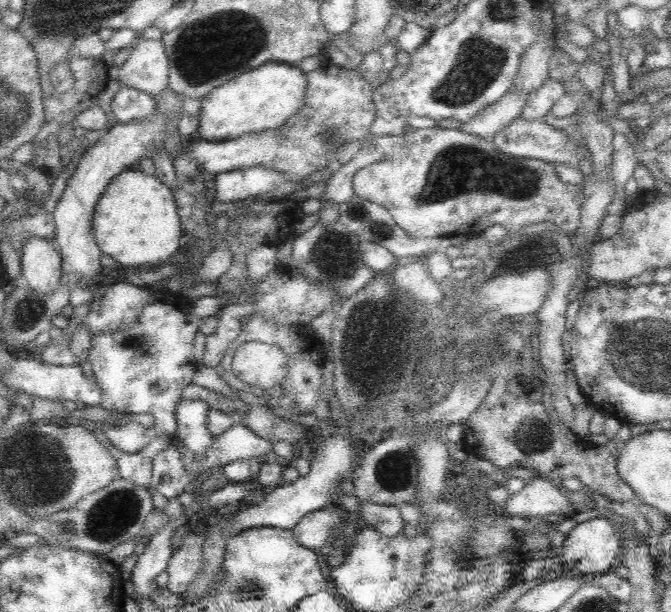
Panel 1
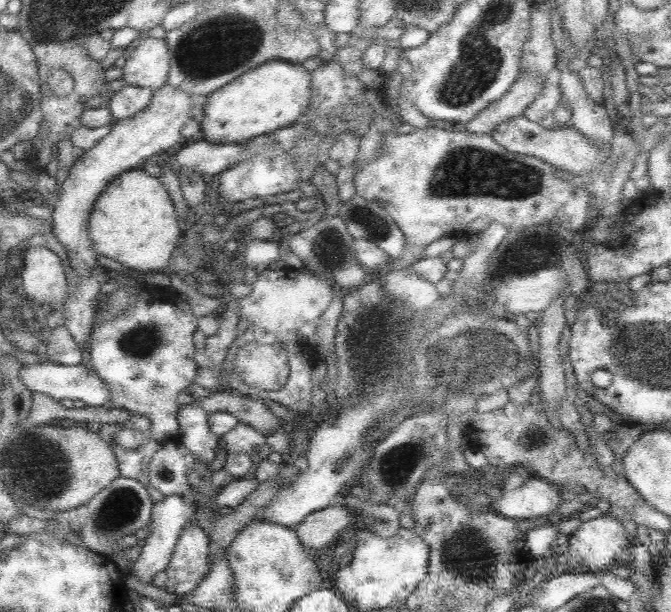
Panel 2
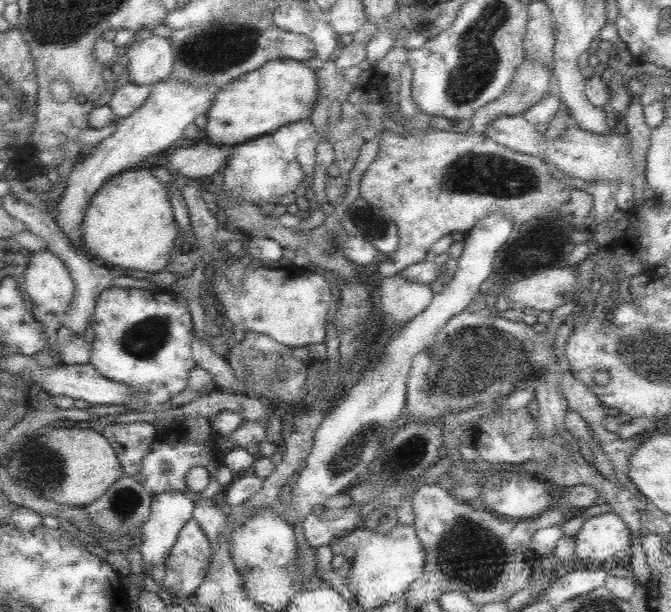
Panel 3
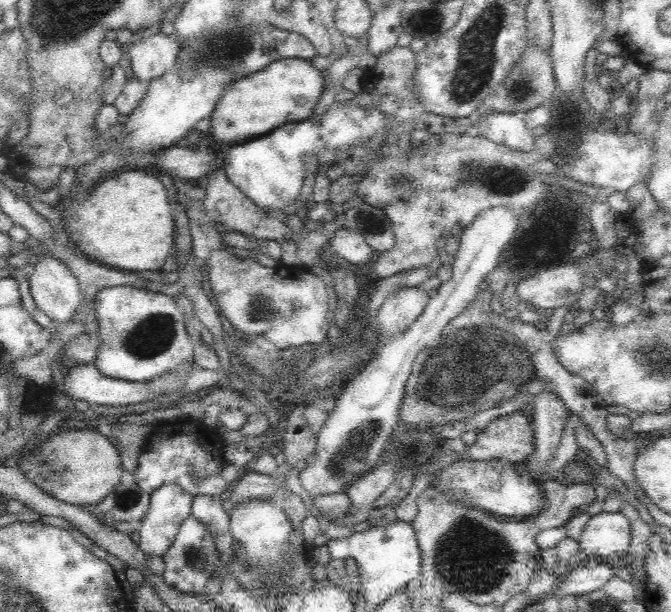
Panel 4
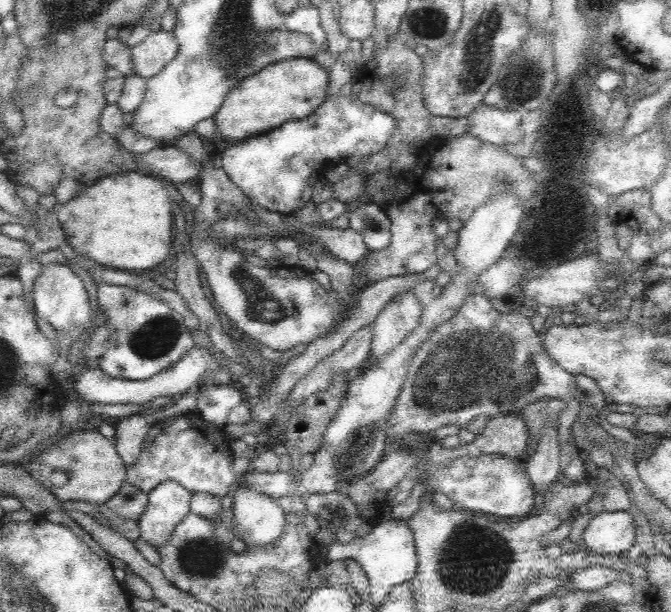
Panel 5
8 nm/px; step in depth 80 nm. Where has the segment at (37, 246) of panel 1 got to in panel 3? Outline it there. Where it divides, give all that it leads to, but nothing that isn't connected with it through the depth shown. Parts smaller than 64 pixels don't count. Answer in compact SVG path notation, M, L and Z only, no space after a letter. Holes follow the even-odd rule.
M41 249L28 253L30 263L25 271L25 289L34 306L45 314L64 315L72 305L74 282L60 258Z

